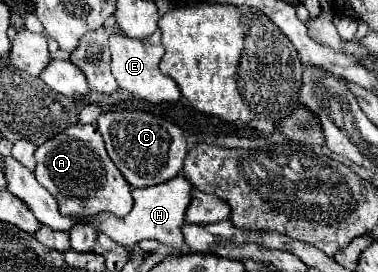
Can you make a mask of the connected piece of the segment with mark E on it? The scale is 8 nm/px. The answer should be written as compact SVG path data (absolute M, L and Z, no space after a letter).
M111 37L111 73L117 79L119 87L129 91L133 97L149 103L177 103L181 99L177 83L159 71L159 61L163 57L163 45L147 45L131 37Z

